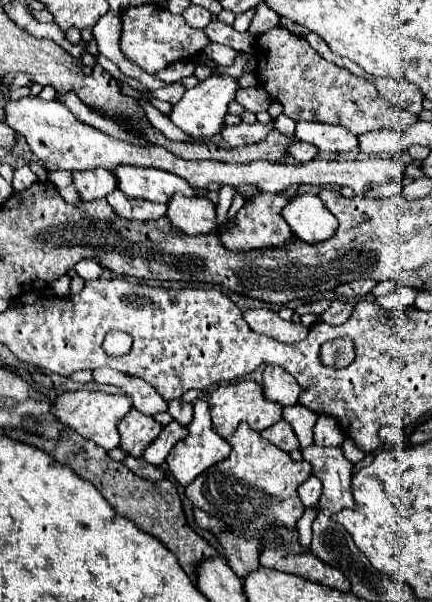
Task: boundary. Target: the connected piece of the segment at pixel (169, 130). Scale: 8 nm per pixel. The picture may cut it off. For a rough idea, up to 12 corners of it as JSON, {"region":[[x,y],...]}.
{"region":[[147,100],[143,106],[151,124],[169,140],[189,140],[167,116]]}

